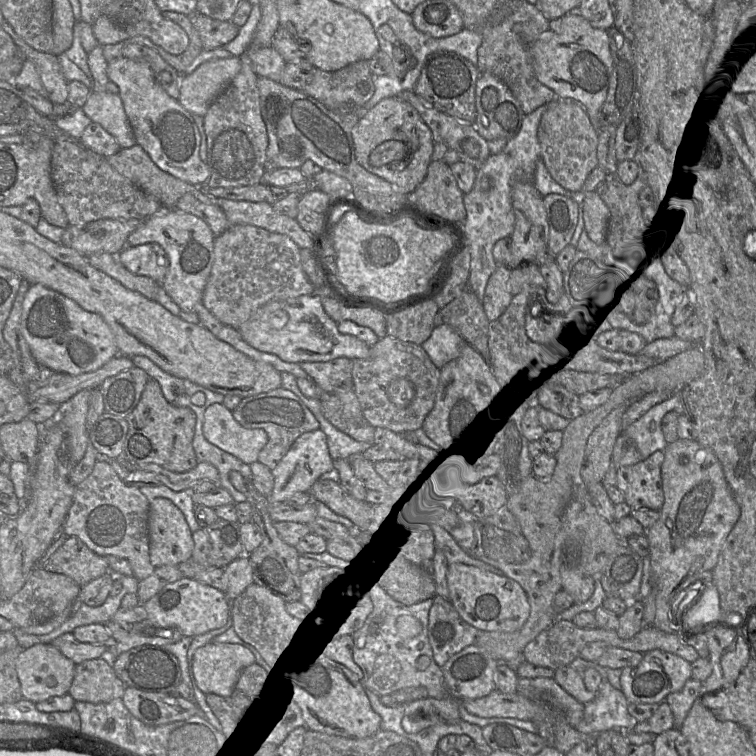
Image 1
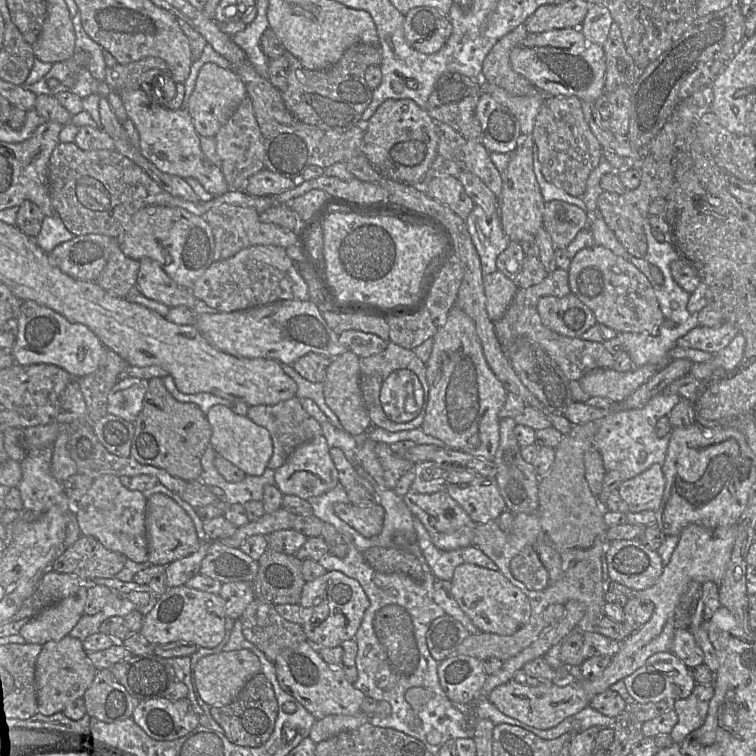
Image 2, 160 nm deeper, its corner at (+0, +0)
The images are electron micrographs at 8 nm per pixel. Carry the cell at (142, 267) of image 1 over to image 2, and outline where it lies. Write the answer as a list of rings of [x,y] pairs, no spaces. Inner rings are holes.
[[[145,257],[139,262],[137,285],[141,294],[169,308],[186,306],[193,309],[197,298],[193,295],[192,289],[177,285],[157,261]]]

